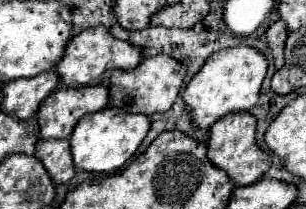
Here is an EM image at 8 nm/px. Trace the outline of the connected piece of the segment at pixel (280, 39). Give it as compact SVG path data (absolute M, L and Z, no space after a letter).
M283 21L271 23L271 25L267 27L265 35L267 35L269 51L271 51L273 59L275 59L275 69L281 69L283 63L285 63L285 59L283 59L283 47L285 47L285 39L287 39L287 35L289 35L285 23L283 23Z

